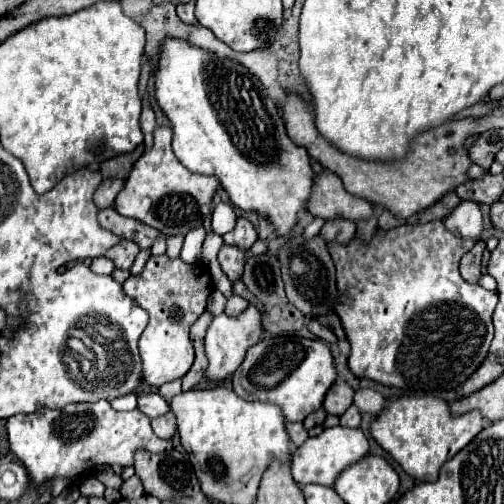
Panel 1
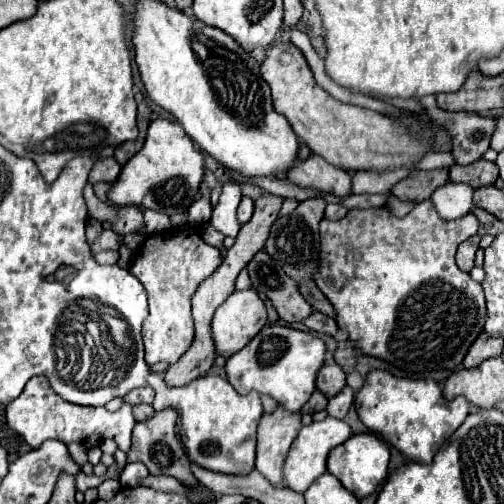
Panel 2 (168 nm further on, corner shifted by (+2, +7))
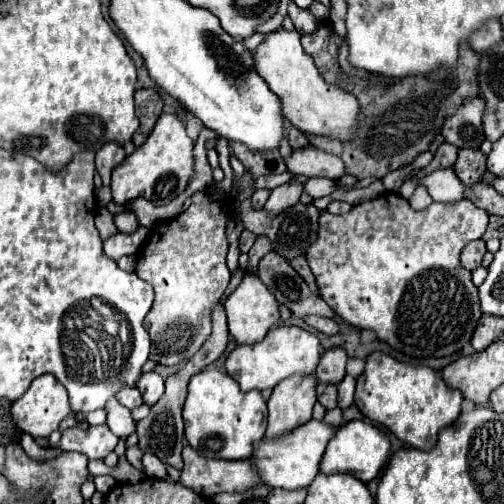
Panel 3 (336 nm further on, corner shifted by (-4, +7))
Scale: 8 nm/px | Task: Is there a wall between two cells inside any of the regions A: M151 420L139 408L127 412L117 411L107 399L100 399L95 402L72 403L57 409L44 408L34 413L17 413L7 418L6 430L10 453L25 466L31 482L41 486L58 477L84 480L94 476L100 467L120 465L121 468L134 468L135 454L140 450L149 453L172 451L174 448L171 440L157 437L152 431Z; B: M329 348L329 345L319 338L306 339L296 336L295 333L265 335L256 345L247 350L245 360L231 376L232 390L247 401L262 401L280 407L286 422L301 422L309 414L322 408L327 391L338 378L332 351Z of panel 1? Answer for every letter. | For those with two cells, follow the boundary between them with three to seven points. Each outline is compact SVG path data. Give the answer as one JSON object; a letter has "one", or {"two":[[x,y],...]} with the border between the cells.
{"A":"one","B":"one"}

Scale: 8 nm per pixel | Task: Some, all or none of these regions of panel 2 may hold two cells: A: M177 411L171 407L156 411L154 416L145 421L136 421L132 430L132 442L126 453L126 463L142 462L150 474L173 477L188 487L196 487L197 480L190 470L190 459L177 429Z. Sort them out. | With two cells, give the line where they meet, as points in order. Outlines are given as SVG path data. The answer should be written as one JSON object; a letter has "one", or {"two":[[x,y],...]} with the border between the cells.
{"A":"one"}

